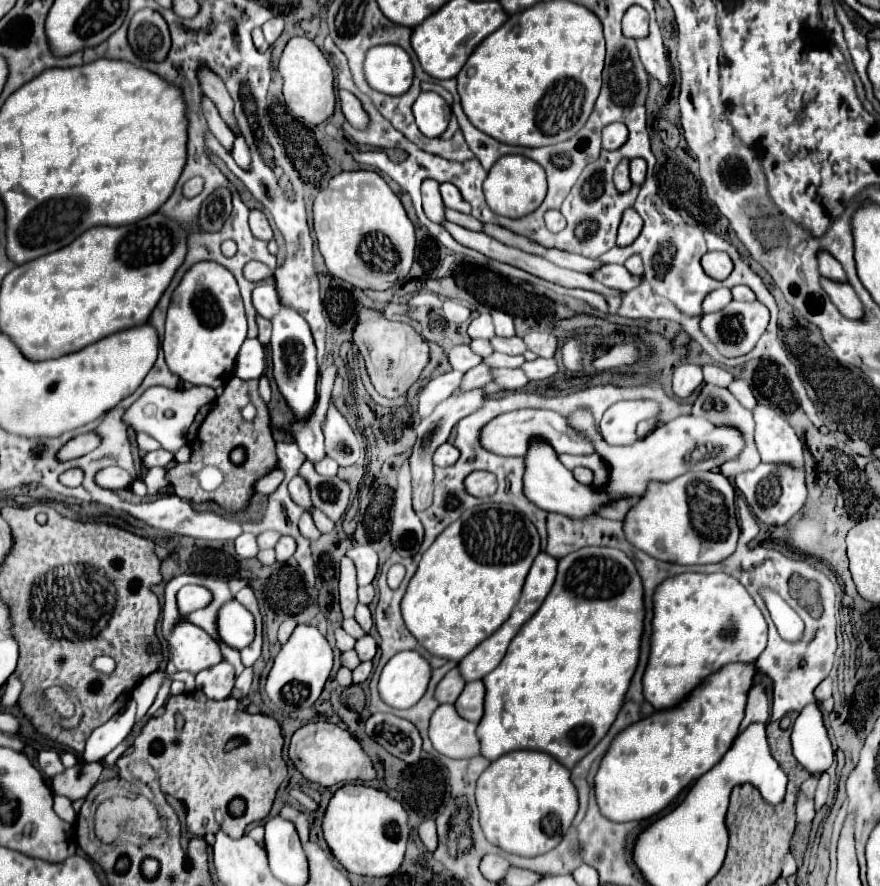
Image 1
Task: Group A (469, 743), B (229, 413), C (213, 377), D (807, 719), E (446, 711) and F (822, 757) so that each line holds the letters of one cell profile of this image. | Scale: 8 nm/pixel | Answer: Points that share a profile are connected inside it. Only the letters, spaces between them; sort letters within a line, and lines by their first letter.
A E
B
C
D F

